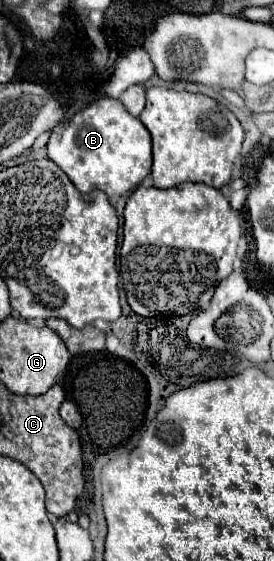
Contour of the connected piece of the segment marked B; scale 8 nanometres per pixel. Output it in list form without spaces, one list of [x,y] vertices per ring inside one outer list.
[[[95,98],[91,104],[87,104],[83,110],[75,112],[69,120],[63,120],[57,124],[51,132],[51,138],[47,142],[47,156],[71,178],[71,182],[77,186],[79,192],[87,194],[93,188],[103,190],[109,198],[123,196],[129,190],[133,192],[145,176],[151,172],[151,134],[143,126],[143,122],[135,116],[131,116],[123,104],[115,98]]]

